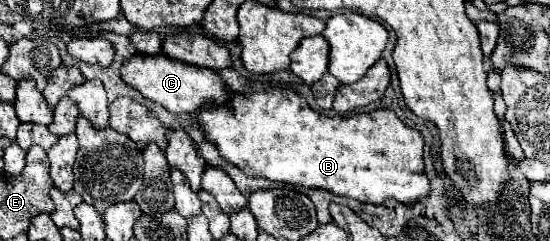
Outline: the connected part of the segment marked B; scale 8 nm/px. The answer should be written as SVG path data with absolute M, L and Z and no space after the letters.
M274 88L260 94L234 94L230 106L210 106L198 112L206 138L220 150L220 156L236 164L246 176L268 178L284 184L322 188L338 196L356 198L366 204L382 204L394 198L402 204L418 202L430 192L430 180L424 174L422 148L424 138L418 130L408 128L392 110L358 112L350 116L328 118L308 106L308 102L286 88Z

